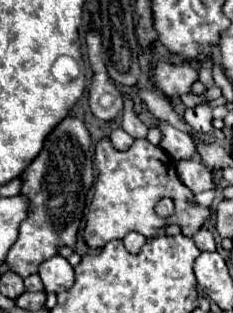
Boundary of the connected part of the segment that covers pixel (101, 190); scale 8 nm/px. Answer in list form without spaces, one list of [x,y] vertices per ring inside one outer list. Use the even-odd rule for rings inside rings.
[[[103,138],[95,146],[95,164],[99,176],[83,230],[83,238],[93,250],[103,248],[111,240],[121,240],[129,232],[139,232],[147,238],[153,238],[169,224],[179,224],[185,228],[185,236],[191,236],[191,232],[201,228],[205,218],[211,214],[209,208],[189,204],[193,192],[179,182],[175,174],[175,160],[171,160],[171,156],[167,156],[167,152],[163,152],[159,146],[149,144],[145,138],[135,140],[135,144],[125,152],[115,150],[109,138]],[[163,198],[171,198],[175,202],[173,216],[161,218],[155,212],[157,202]]]

